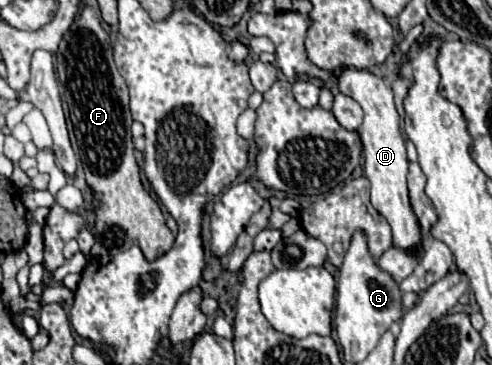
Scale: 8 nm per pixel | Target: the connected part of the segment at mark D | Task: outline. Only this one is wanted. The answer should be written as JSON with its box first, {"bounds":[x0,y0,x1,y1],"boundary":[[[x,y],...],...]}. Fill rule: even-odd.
{"bounds":[338,69,422,251],"boundary":[[[354,69],[342,71],[342,75],[338,77],[338,87],[344,95],[352,97],[364,111],[364,123],[358,135],[362,141],[364,171],[372,185],[372,205],[388,219],[392,227],[394,245],[406,251],[416,249],[422,243],[422,231],[408,201],[408,189],[406,189],[408,159],[406,159],[406,145],[400,133],[398,111],[394,107],[392,89],[384,83],[382,77],[370,71],[354,71]]]}

